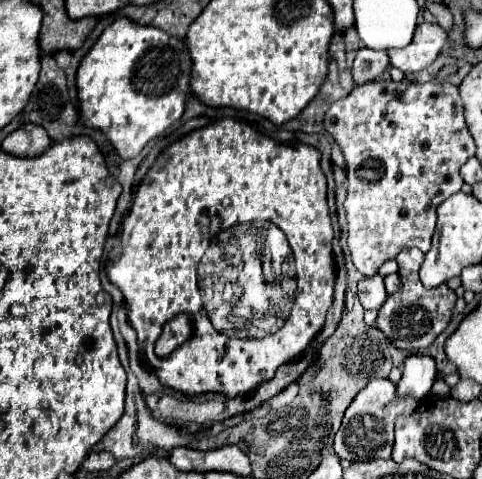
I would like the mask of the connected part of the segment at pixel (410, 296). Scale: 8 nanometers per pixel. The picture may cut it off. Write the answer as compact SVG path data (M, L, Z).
M404 249L398 257L398 275L400 287L394 295L390 295L378 311L376 327L392 341L394 347L404 351L420 351L434 343L434 339L446 329L452 317L452 309L456 303L456 293L448 285L440 285L436 289L426 289L418 279L418 269L422 265L424 253L416 249Z

